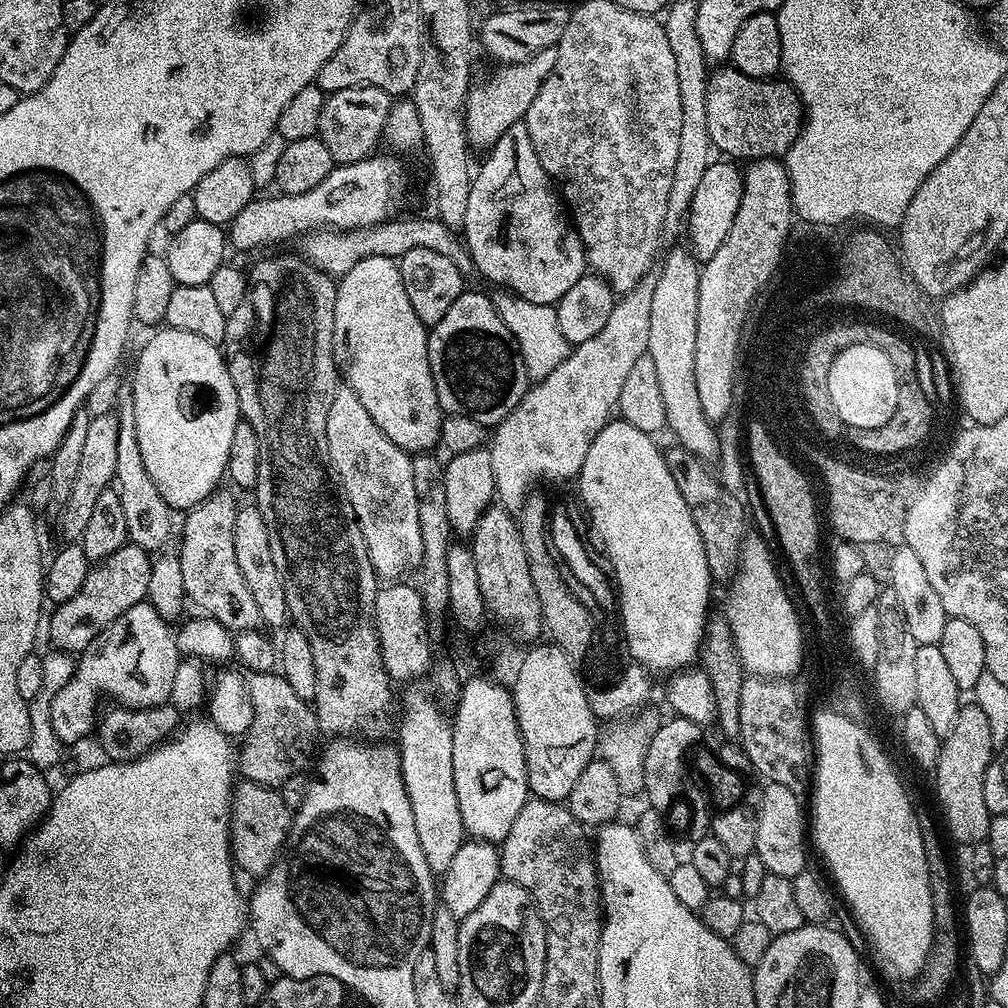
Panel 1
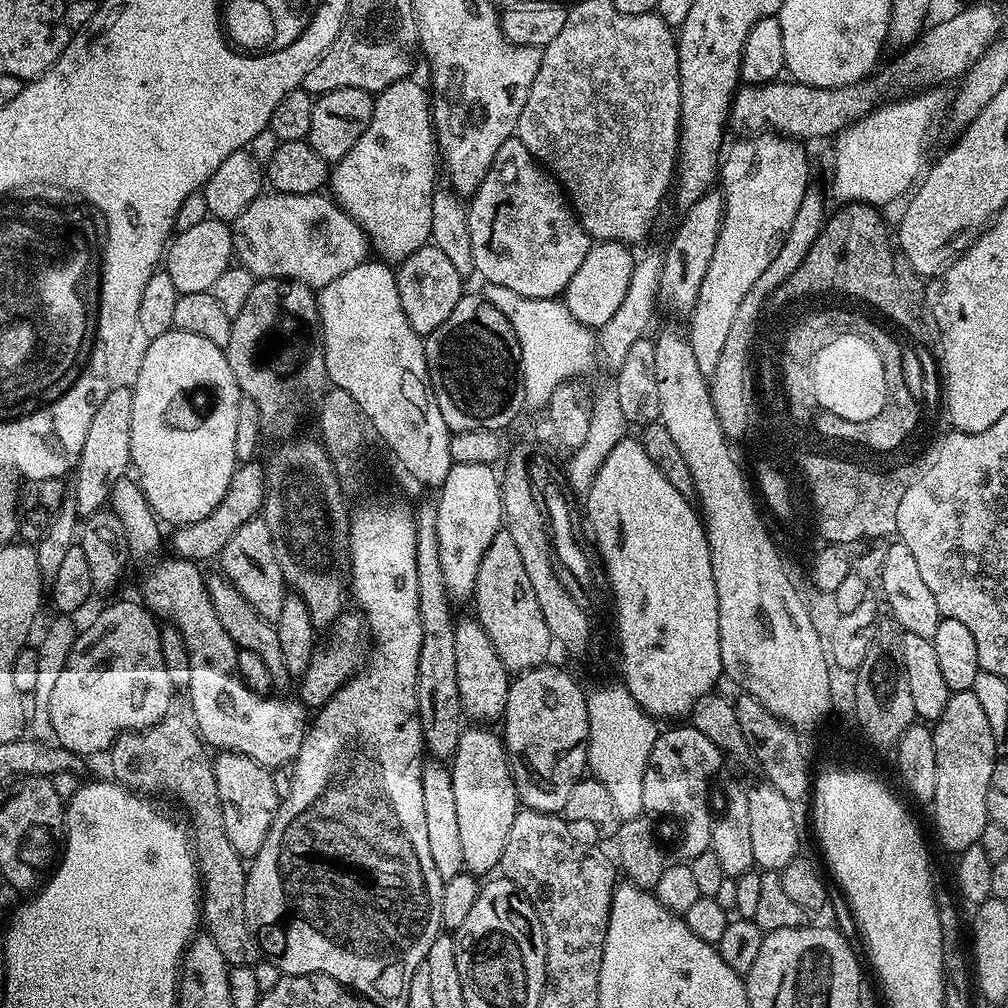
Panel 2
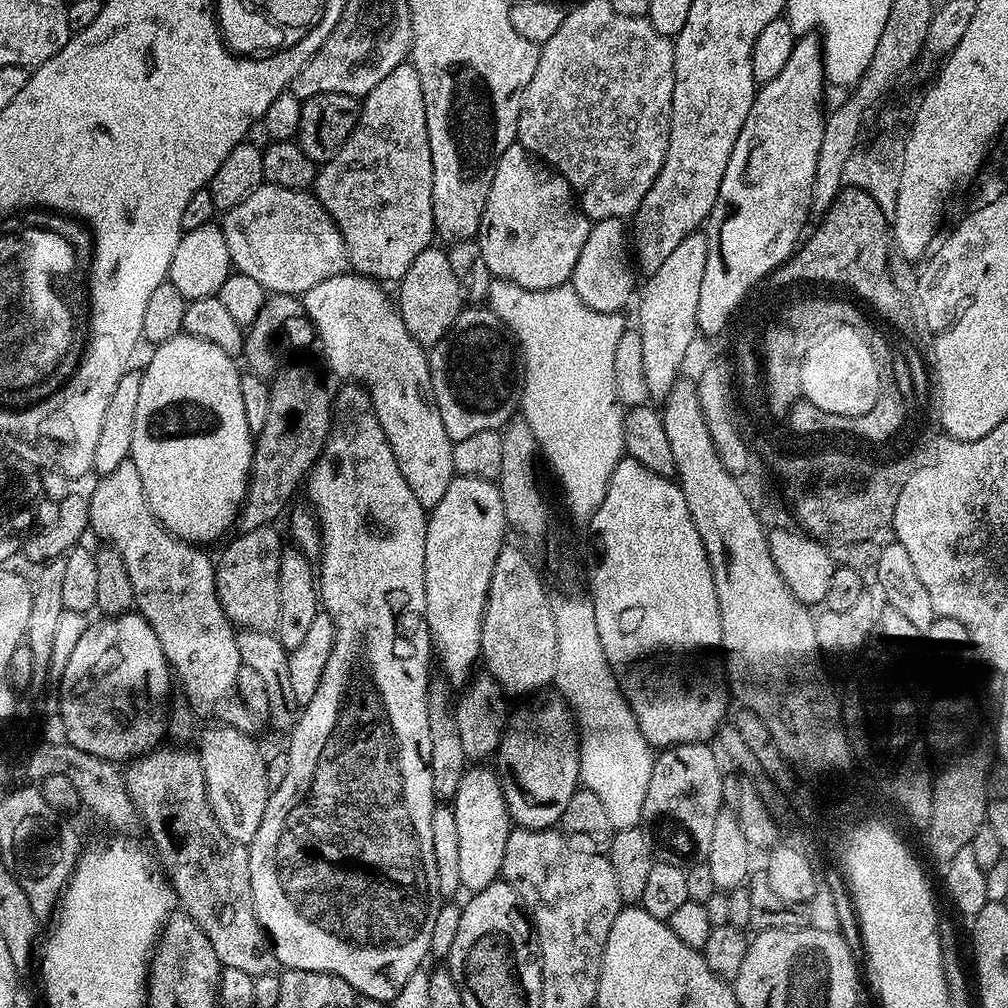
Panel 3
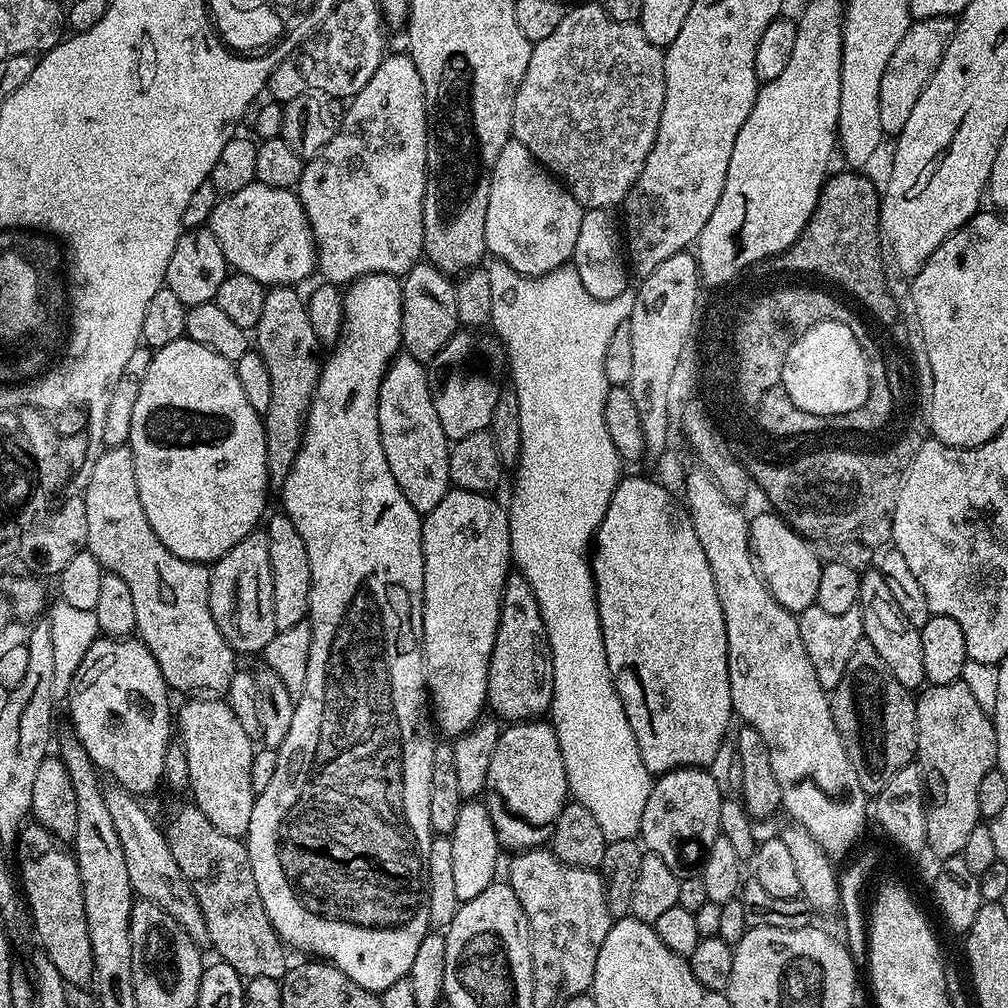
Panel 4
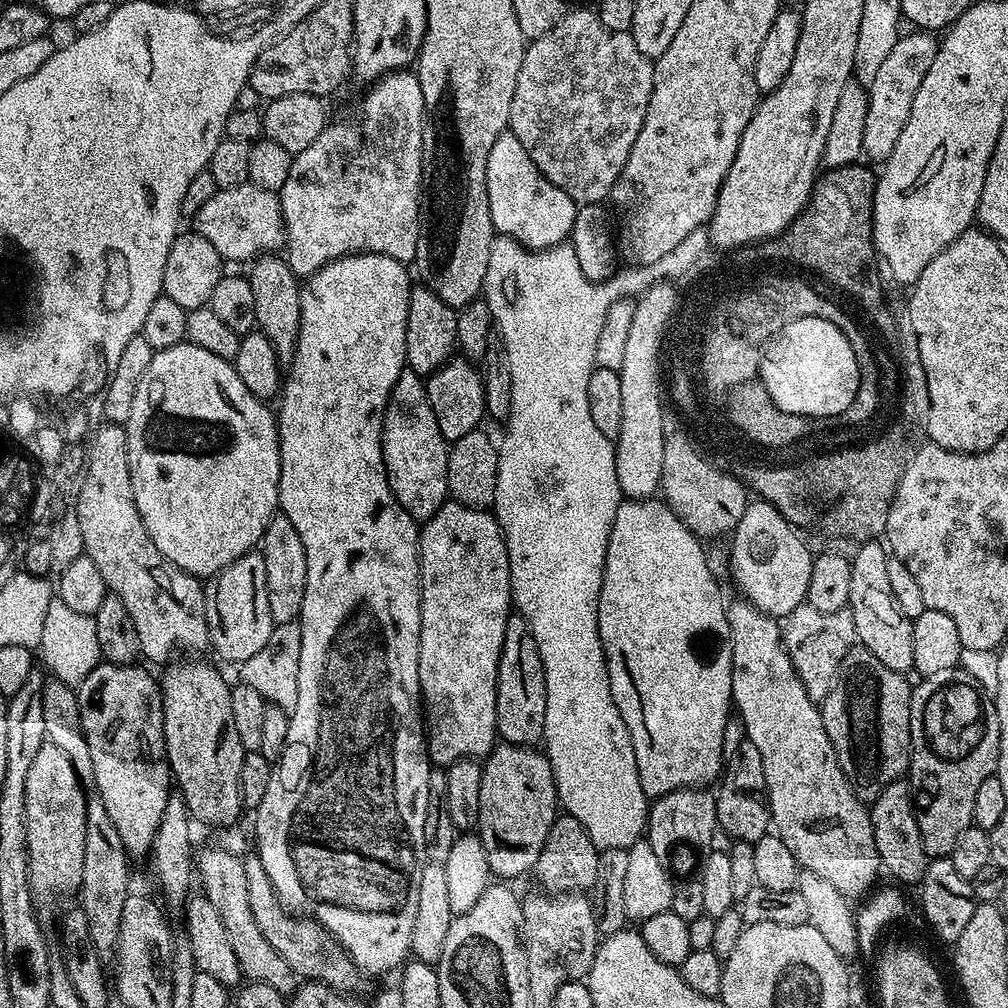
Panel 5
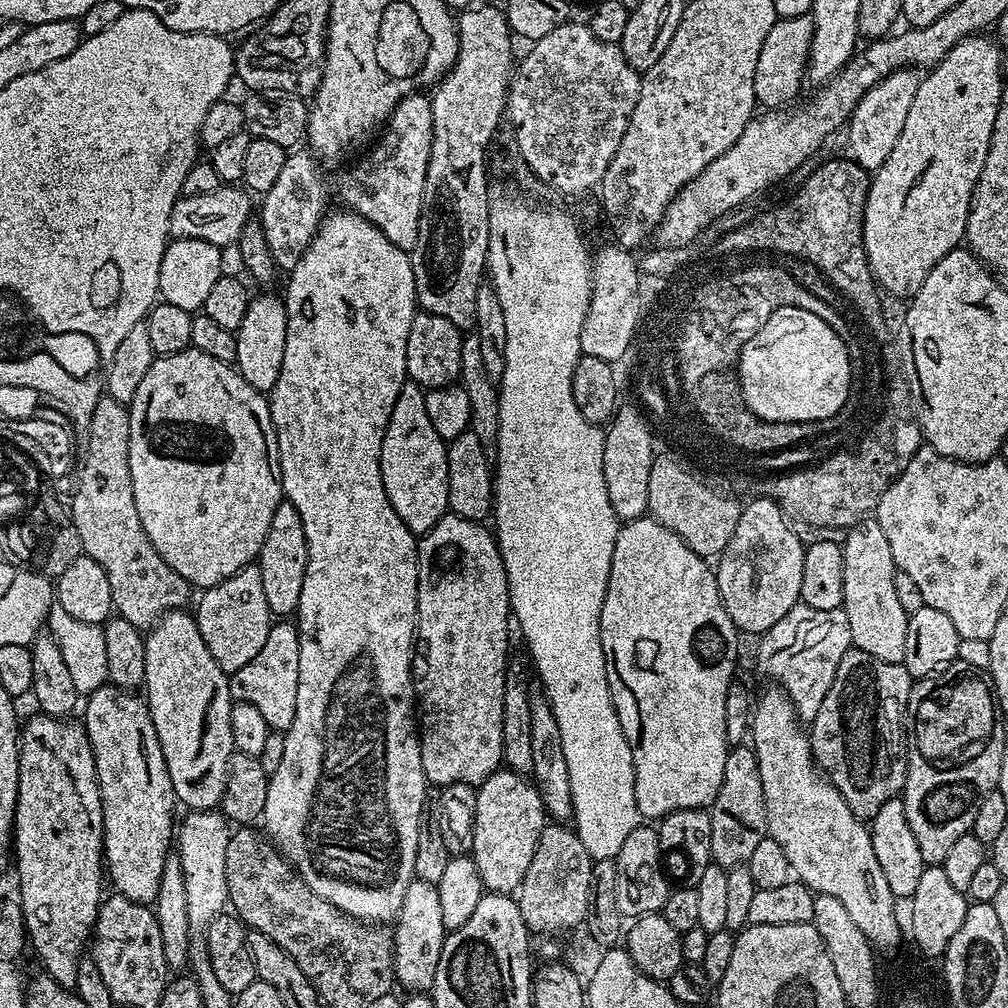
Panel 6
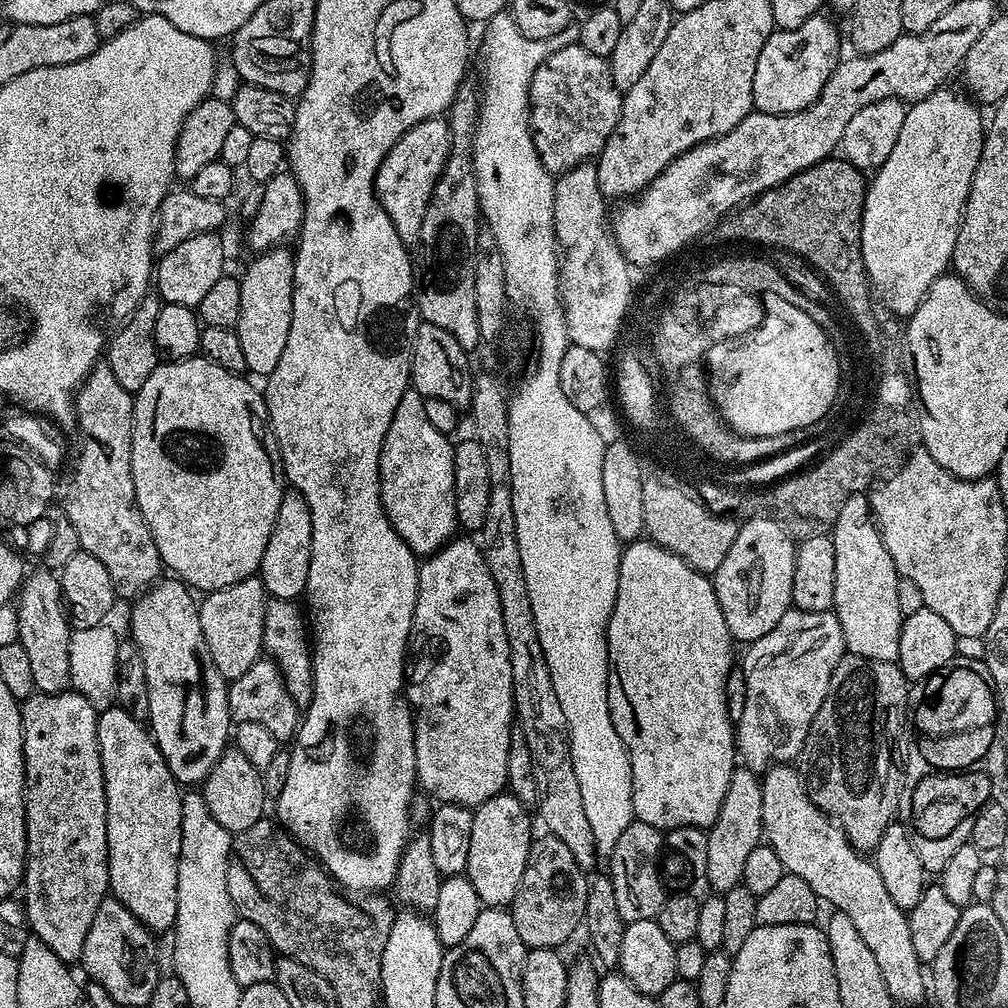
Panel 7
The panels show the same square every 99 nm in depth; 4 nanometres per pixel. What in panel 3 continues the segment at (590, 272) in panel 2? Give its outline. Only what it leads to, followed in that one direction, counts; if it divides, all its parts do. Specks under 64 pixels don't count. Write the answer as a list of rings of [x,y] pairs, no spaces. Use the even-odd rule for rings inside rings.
[[[621,217],[606,218],[605,220],[595,221],[589,230],[589,238],[582,248],[578,257],[577,265],[574,266],[573,274],[570,279],[570,286],[590,306],[599,312],[620,312],[628,304],[628,299],[633,299],[634,289],[637,287],[636,280],[632,277],[634,273],[634,260],[630,255],[630,236],[626,231],[626,224]]]

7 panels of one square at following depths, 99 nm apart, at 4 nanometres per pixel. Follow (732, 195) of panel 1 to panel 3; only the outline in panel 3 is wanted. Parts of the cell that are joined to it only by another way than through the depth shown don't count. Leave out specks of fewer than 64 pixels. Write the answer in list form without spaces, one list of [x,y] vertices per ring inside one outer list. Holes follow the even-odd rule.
[[[697,230],[686,234],[686,238],[682,238],[682,242],[678,242],[676,249],[666,257],[666,262],[662,262],[662,266],[658,266],[658,270],[654,270],[645,279],[648,281],[645,282],[644,289],[643,284],[639,289],[638,330],[642,334],[642,370],[646,378],[646,390],[653,401],[662,402],[670,394],[681,375],[680,367],[688,356],[688,347],[691,346],[692,339],[698,336],[698,294],[702,294],[702,274],[706,274],[707,253],[708,237],[703,231]]]

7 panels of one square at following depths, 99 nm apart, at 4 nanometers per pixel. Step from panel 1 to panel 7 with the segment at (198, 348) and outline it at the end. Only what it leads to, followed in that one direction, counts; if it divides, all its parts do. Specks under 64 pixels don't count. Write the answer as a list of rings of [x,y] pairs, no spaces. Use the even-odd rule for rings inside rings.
[[[199,354],[187,356],[184,360],[168,360],[157,363],[154,374],[146,378],[142,390],[134,394],[132,405],[132,477],[134,478],[134,494],[140,507],[142,518],[154,538],[154,546],[158,546],[161,565],[168,568],[173,577],[179,578],[189,589],[201,588],[201,593],[217,592],[226,586],[234,586],[234,582],[242,582],[246,578],[257,575],[262,562],[262,554],[266,554],[266,542],[270,542],[270,530],[274,526],[274,518],[278,518],[278,506],[286,491],[284,467],[280,464],[280,447],[272,433],[272,425],[268,418],[268,407],[259,387],[251,384],[251,379],[241,373],[222,370],[214,362]]]

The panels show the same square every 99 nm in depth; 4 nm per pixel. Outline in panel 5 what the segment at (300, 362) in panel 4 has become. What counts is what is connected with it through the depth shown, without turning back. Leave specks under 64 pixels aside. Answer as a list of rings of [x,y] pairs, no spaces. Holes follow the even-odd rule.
[[[265,253],[257,257],[249,268],[251,270],[248,270],[247,277],[253,291],[257,329],[270,338],[280,362],[282,364],[291,363],[301,324],[299,279],[290,270],[287,261],[275,253]]]

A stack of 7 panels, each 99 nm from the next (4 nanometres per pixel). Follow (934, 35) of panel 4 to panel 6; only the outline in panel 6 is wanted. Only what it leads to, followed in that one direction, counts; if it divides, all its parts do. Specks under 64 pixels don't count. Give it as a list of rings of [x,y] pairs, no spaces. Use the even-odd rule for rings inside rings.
[[[897,70],[884,80],[879,80],[874,87],[866,90],[866,94],[858,102],[846,126],[848,132],[848,148],[851,159],[860,164],[870,174],[875,174],[890,158],[890,150],[898,142],[898,134],[902,134],[902,125],[906,122],[906,113],[914,103],[914,94],[918,94],[921,77],[912,70]]]

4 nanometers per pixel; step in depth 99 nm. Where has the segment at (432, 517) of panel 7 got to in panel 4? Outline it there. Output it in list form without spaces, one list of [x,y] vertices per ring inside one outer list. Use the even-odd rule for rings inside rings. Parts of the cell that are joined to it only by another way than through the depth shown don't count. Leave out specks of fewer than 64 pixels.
[[[407,354],[397,355],[392,367],[384,376],[378,398],[378,430],[382,438],[382,450],[386,454],[386,462],[390,462],[390,474],[394,474],[394,482],[398,482],[398,490],[406,494],[406,502],[414,506],[414,510],[427,514],[442,502],[449,490],[448,450],[450,441],[442,434],[442,422],[438,422],[438,410],[434,410],[432,386],[425,365]]]

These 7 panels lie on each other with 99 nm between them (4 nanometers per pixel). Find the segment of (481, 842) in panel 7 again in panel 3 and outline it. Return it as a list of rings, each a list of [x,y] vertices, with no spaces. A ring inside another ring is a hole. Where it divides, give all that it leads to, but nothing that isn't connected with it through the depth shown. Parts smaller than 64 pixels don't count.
[[[551,695],[545,700],[533,699],[529,708],[511,713],[495,757],[494,768],[504,791],[508,815],[513,825],[521,828],[548,830],[559,825],[570,798],[574,798],[582,784],[580,737],[575,719],[559,695]]]

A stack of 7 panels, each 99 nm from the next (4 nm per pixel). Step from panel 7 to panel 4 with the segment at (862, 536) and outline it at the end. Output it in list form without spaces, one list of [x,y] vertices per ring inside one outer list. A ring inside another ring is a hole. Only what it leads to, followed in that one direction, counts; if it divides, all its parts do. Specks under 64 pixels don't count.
[[[879,570],[865,571],[861,575],[858,607],[864,623],[863,639],[868,640],[874,650],[878,650],[878,658],[886,662],[886,666],[892,671],[894,678],[902,682],[902,686],[910,690],[919,689],[925,683],[920,629],[908,621],[902,610],[898,610],[898,602],[894,602],[894,594],[890,594],[886,578],[882,578]]]

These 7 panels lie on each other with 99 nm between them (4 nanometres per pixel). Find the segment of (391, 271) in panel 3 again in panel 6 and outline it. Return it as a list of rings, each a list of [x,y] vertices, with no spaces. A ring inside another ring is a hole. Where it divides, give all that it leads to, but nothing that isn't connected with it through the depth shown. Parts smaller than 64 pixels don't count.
[[[424,94],[406,97],[393,110],[379,139],[367,149],[365,160],[340,180],[340,196],[348,203],[345,205],[378,226],[394,246],[407,253],[411,253],[418,242],[418,222],[433,130],[431,99]],[[300,151],[288,152],[280,177],[268,192],[263,193],[261,200],[264,201],[258,204],[258,217],[266,234],[266,244],[280,270],[291,270],[300,261],[330,208],[328,184],[320,173],[317,157],[311,151]]]

